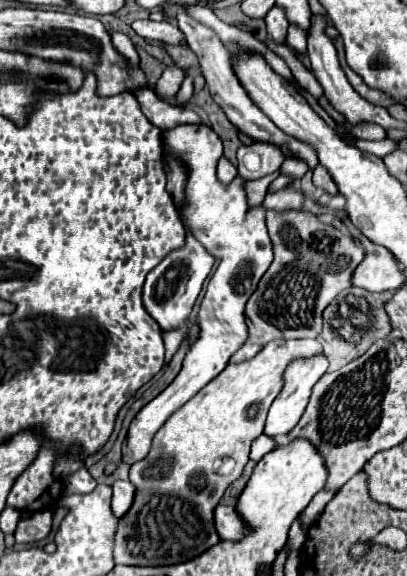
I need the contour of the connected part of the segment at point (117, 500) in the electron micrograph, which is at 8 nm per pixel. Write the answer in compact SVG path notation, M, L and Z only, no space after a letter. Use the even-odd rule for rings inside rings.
M116 480L112 484L112 490L114 490L114 496L112 496L112 510L114 514L120 518L126 514L126 510L132 506L132 500L134 500L134 486L130 482L124 482L124 480Z

